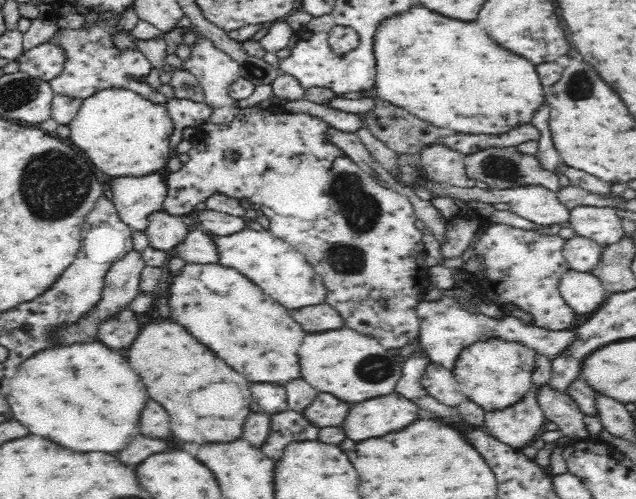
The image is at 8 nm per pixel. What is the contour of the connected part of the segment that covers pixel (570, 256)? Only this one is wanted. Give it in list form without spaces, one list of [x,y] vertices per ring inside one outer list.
[[[577,235],[566,240],[563,255],[571,270],[587,273],[597,267],[602,249],[602,244]]]

